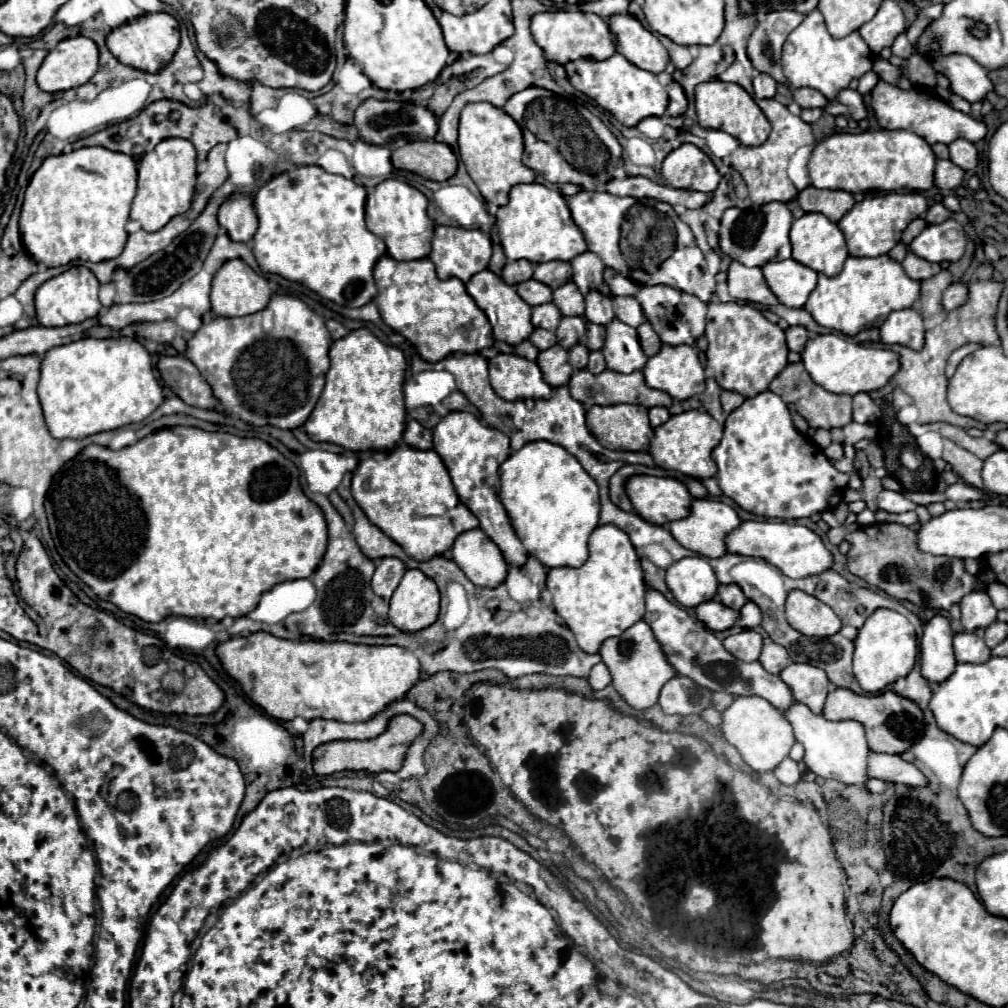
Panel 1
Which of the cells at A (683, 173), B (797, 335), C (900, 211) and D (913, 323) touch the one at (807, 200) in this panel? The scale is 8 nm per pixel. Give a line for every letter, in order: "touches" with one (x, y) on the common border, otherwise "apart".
A: apart
B: apart
C: touches (846, 212)
D: apart

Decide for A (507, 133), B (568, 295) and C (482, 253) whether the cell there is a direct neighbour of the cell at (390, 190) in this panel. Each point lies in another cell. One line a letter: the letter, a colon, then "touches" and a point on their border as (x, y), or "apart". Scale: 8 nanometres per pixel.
A: apart
B: apart
C: touches (431, 241)

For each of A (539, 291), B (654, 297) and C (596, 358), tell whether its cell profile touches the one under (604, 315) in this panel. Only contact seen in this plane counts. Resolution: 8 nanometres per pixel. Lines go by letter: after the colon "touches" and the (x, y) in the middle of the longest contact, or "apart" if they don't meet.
A: apart
B: apart
C: apart

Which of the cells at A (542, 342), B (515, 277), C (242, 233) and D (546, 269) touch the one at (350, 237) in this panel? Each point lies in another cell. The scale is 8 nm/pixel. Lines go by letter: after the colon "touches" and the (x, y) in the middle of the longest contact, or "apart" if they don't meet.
A: apart
B: apart
C: touches (256, 217)
D: apart

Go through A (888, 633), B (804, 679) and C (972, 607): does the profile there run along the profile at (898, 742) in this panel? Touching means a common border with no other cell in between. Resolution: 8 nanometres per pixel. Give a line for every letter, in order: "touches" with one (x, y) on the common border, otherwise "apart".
A: touches (879, 692)
B: touches (824, 702)
C: apart

